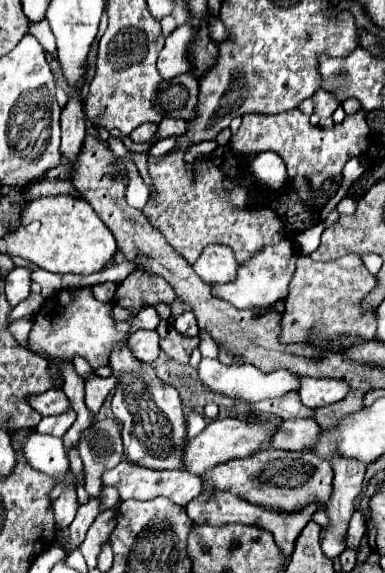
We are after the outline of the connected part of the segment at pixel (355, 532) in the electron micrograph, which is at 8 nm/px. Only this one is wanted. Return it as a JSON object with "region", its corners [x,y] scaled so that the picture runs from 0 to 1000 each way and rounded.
{"region":[[[925,892],[919,902],[914,902],[914,909],[909,909],[909,923],[904,923],[904,955],[909,955],[909,958],[930,962],[930,948],[935,948],[935,941],[940,941],[945,927],[951,927],[951,916],[945,916],[940,895]]]}

